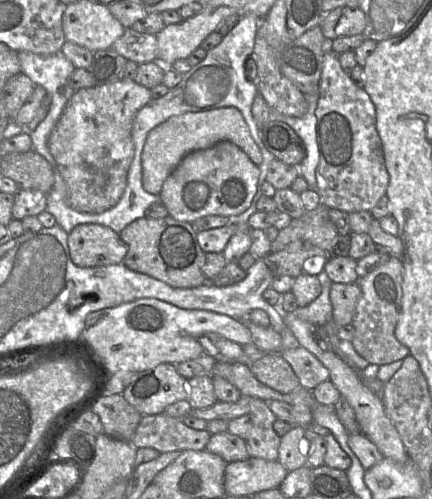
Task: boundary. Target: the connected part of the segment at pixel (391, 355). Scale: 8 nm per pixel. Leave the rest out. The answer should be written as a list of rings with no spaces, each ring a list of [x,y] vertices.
[[[390,255],[386,264],[359,278],[361,297],[356,305],[351,324],[354,336],[351,343],[357,353],[371,364],[385,365],[403,360],[409,349],[395,337],[395,327],[402,308],[403,263],[401,258]]]

